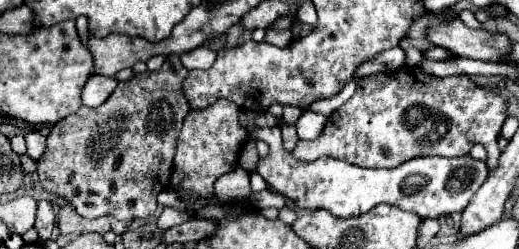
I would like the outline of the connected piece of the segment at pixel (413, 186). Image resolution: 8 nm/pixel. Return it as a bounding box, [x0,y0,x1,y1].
[245,111,485,219]

